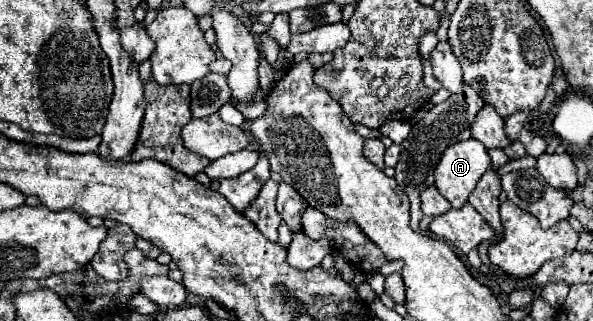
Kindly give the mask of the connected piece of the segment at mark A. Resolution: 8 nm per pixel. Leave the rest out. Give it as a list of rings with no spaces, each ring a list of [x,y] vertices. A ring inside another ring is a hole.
[[[476,138],[462,140],[442,152],[434,170],[434,182],[454,208],[462,208],[488,168],[490,156],[484,144]]]

